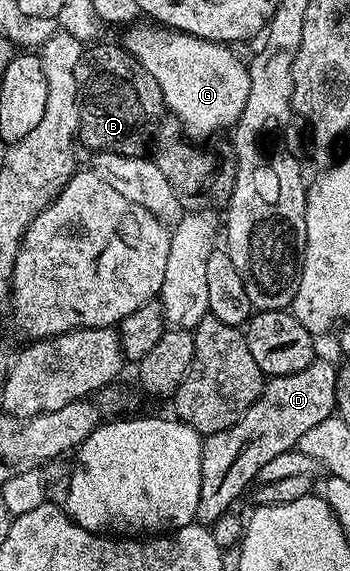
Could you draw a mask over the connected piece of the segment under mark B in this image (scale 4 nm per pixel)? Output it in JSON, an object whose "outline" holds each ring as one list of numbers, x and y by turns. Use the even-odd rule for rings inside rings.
{"outline":[[101,42,93,43,91,46,85,47,82,58,78,62,76,67,76,81,78,82,78,110,80,111,80,134,78,137,79,143,84,144,90,148,93,153,97,152,113,152,114,154,126,155,126,156,144,156,149,151,152,143,153,136,156,132,156,128,159,126,160,121,166,116,165,109,161,107,164,104,164,95,162,90,158,86,158,82,154,82,154,74,150,74,150,70,146,70,146,66,142,66,142,62,138,62,131,54,128,53,128,49,116,44,100,44]]}

